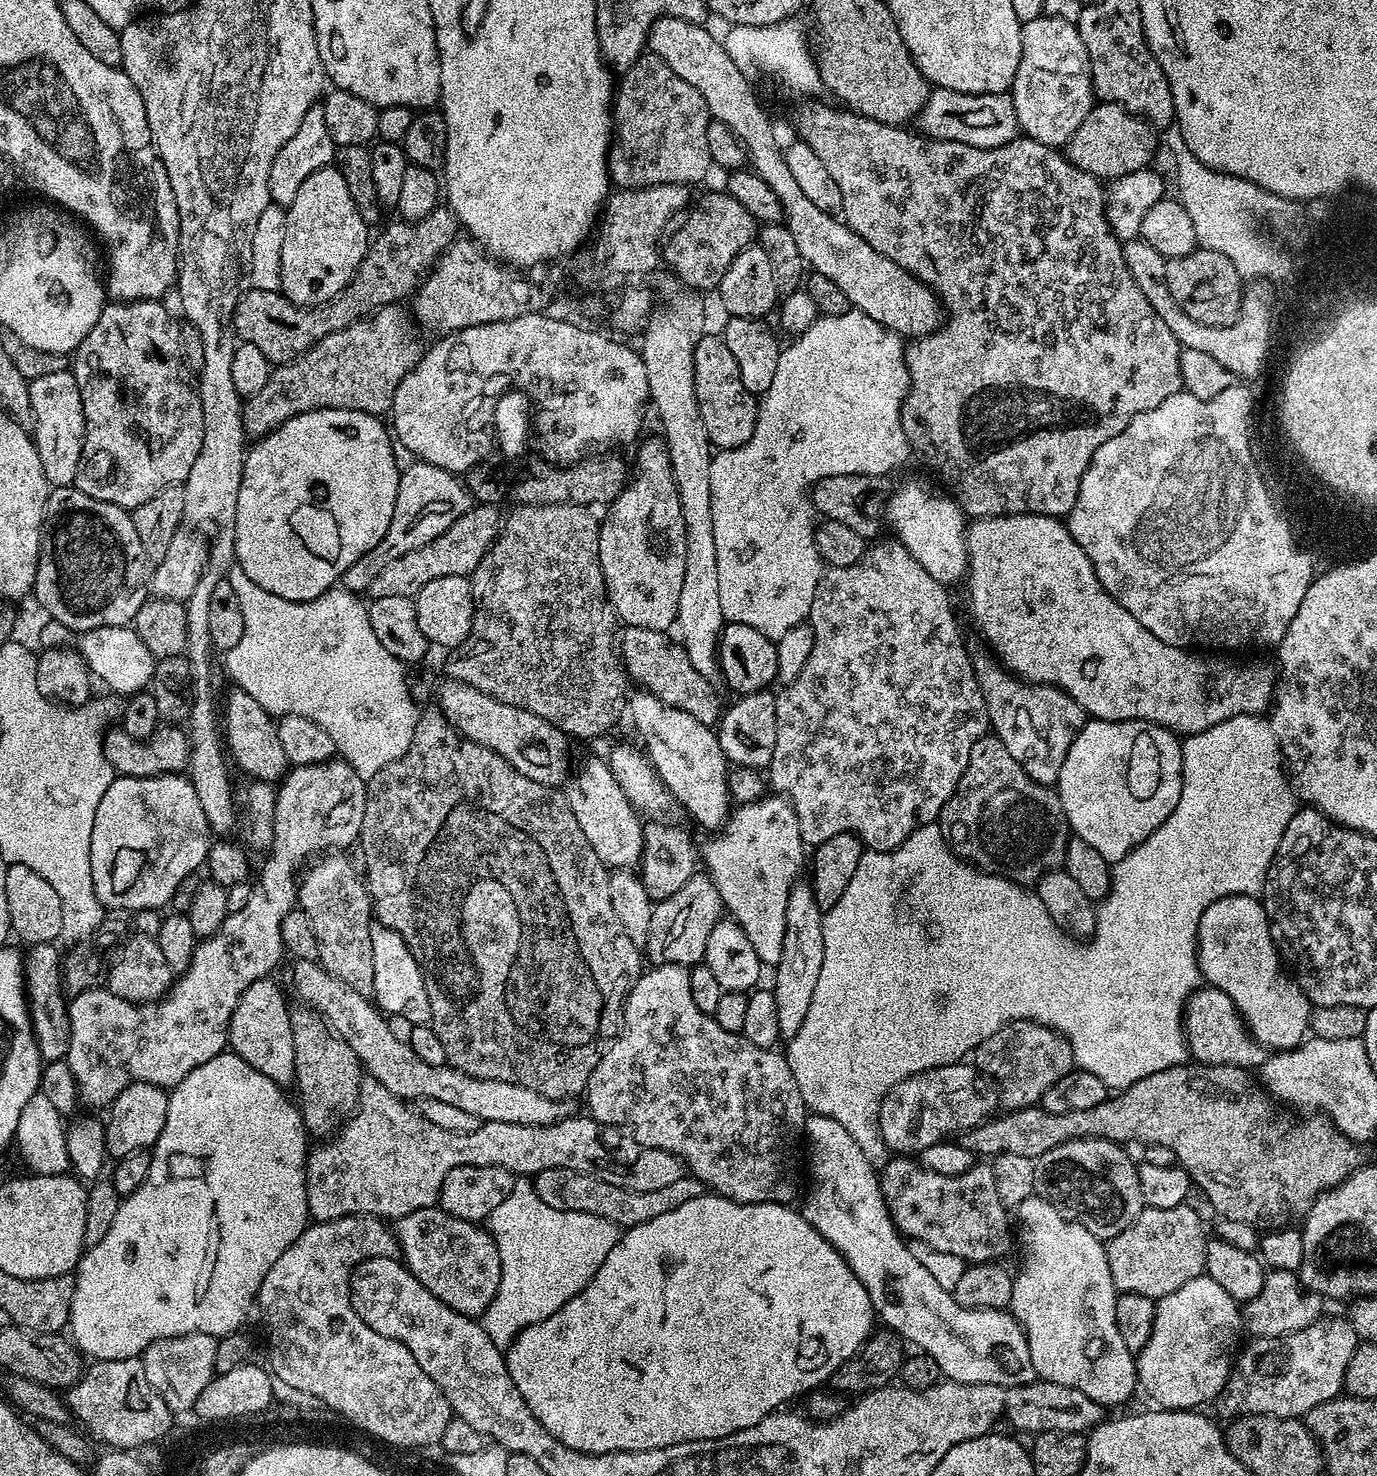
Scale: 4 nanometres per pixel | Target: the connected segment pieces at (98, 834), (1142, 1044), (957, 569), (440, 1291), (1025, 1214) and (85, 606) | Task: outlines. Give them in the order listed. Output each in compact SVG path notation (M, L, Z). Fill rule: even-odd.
M187 775L116 776L110 790L102 794L94 814L94 830L90 830L90 874L94 878L94 894L105 910L121 908L124 914L135 914L147 908L163 909L171 905L174 890L182 878L199 873L208 859L208 847L214 833L194 794L194 786Z
M1242 714L1241 716L1231 716L1226 718L1226 722L1218 722L1218 726L1210 726L1206 730L1202 730L1193 736L1183 737L1180 749L1184 755L1182 762L1182 770L1184 777L1182 778L1182 794L1178 798L1178 806L1174 806L1174 810L1170 814L1170 818L1166 818L1166 822L1162 822L1162 826L1158 826L1158 830L1154 830L1154 834L1150 834L1150 838L1146 838L1138 847L1132 849L1130 854L1126 854L1126 858L1115 861L1111 865L1112 885L1107 896L1104 897L1102 903L1096 908L1096 931L1087 942L1073 942L1054 922L1054 918L1050 918L1050 914L1046 910L1046 906L1042 906L1042 902L1036 897L1035 891L1029 890L1027 887L1016 884L1013 880L1007 880L1005 876L994 876L991 872L985 872L963 860L953 852L952 847L944 839L939 823L924 824L918 830L914 830L914 834L910 834L910 838L906 838L906 842L902 842L902 846L898 846L889 852L874 852L865 850L862 858L858 862L858 870L854 870L854 878L850 878L846 891L842 893L842 898L838 898L838 902L834 902L834 906L826 909L824 914L824 922L822 924L822 971L818 973L818 986L814 986L814 998L810 1002L810 1010L806 1010L806 1019L802 1022L802 1030L798 1030L798 1034L794 1034L792 1040L787 1041L786 1059L790 1066L790 1074L794 1074L794 1082L798 1082L798 1090L802 1090L802 1098L804 1099L804 1107L809 1113L818 1116L829 1116L834 1118L842 1127L850 1133L850 1138L854 1138L854 1142L858 1142L858 1146L862 1146L862 1154L866 1154L866 1158L870 1158L870 1162L877 1170L884 1167L890 1159L890 1149L886 1146L886 1142L880 1133L880 1104L884 1101L884 1096L894 1086L898 1086L898 1082L902 1082L906 1078L916 1076L919 1072L929 1072L931 1068L941 1068L947 1064L958 1064L965 1059L967 1054L975 1053L976 1048L982 1042L986 1042L986 1038L990 1038L990 1034L994 1034L994 1030L998 1030L1002 1026L1006 1026L1015 1020L1033 1020L1042 1026L1052 1028L1055 1032L1060 1032L1068 1039L1072 1047L1072 1059L1075 1067L1082 1072L1095 1074L1096 1077L1102 1078L1102 1082L1109 1090L1123 1090L1131 1086L1134 1082L1138 1082L1142 1078L1146 1078L1146 1074L1158 1074L1167 1068L1174 1068L1176 1064L1183 1064L1189 1059L1188 1043L1184 1040L1184 1005L1188 1003L1189 996L1196 991L1201 983L1200 964L1196 961L1196 931L1198 930L1198 922L1202 918L1202 914L1206 910L1206 906L1210 906L1218 898L1223 896L1256 896L1263 889L1264 880L1268 877L1268 871L1272 865L1274 854L1278 850L1278 842L1282 842L1282 834L1286 830L1286 826L1290 822L1292 813L1297 811L1298 800L1294 795L1294 789L1290 783L1289 777L1286 775L1286 761L1280 754L1278 746L1278 738L1274 734L1271 723L1263 715L1251 716L1250 714Z
M916 480L902 485L901 488L899 485L888 498L886 524L889 529L892 527L896 531L893 532L895 539L904 544L906 550L910 550L910 554L914 554L914 558L918 558L918 562L922 562L922 570L926 570L926 574L930 574L930 578L934 578L945 586L952 586L955 580L963 581L968 571L966 517L951 495L940 492L931 492L926 485L919 484Z
M433 1206L399 1217L394 1231L403 1264L426 1290L430 1290L430 1294L434 1294L434 1298L463 1316L483 1317L496 1297L502 1274L498 1246L487 1227L451 1216L439 1206Z
M1033 1194L1026 1198L1026 1202L1015 1208L1014 1216L1020 1219L1018 1248L1024 1251L1024 1257L1020 1260L1020 1269L1014 1272L1010 1311L1024 1327L1037 1377L1058 1386L1082 1390L1082 1394L1101 1406L1126 1403L1132 1391L1138 1388L1136 1356L1126 1350L1126 1342L1122 1342L1122 1334L1118 1334L1115 1321L1118 1291L1111 1278L1107 1247L1097 1236L1090 1234L1086 1226L1062 1218L1062 1214L1041 1196Z
M52 488L44 503L44 525L40 527L40 557L34 597L51 619L73 633L89 632L98 626L128 626L149 599L154 562L146 558L129 509L90 498L75 488Z

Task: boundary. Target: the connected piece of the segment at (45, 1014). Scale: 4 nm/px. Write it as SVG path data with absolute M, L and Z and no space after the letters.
M55 943L34 944L24 956L26 999L29 1003L32 1032L39 1046L41 1059L47 1063L67 1057L70 1034L68 1000L63 990L62 954L56 947Z

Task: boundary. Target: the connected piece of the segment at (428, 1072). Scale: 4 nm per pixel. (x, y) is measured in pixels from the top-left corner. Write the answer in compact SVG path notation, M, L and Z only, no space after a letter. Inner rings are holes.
M293 959L292 976L296 979L296 992L303 1003L312 1008L319 1016L324 1017L329 1028L354 1050L354 1054L362 1065L363 1071L371 1079L377 1080L390 1094L399 1096L405 1102L416 1102L435 1098L438 1102L447 1102L461 1110L474 1114L481 1122L514 1122L535 1126L535 1124L553 1124L564 1120L577 1111L575 1099L555 1100L538 1094L538 1090L530 1090L526 1086L518 1086L514 1082L494 1082L484 1078L474 1078L470 1074L462 1074L458 1069L443 1064L429 1066L414 1054L414 1050L406 1042L398 1042L394 1034L390 1034L385 1013L365 993L356 992L346 986L338 978L330 975L314 960Z

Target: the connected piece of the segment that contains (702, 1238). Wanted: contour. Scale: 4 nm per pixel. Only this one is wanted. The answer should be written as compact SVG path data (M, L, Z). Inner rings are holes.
M705 1194L698 1198L690 1198L690 1202L682 1202L682 1206L677 1206L676 1209L662 1214L659 1218L650 1218L650 1222L642 1222L638 1226L627 1229L614 1246L614 1250L610 1250L610 1254L606 1254L606 1262L602 1262L602 1266L598 1266L598 1274L594 1274L591 1282L578 1295L570 1298L570 1302L566 1302L566 1306L562 1306L554 1314L550 1314L550 1318L521 1330L516 1335L514 1343L506 1349L510 1378L514 1378L514 1386L518 1386L518 1394L522 1394L522 1398L526 1398L526 1406L530 1406L534 1418L538 1418L538 1422L542 1422L545 1430L550 1434L554 1434L554 1438L558 1438L558 1442L562 1442L576 1452L590 1452L593 1456L597 1456L603 1452L658 1450L659 1448L669 1448L675 1444L690 1442L691 1440L717 1440L723 1436L734 1434L738 1430L746 1430L750 1426L762 1422L762 1418L771 1416L773 1412L783 1409L787 1405L784 1404L787 1400L792 1400L795 1396L800 1395L803 1397L805 1394L827 1385L831 1381L832 1375L847 1360L857 1355L860 1346L866 1343L868 1337L872 1335L874 1331L874 1325L872 1325L872 1320L874 1324L874 1313L870 1302L870 1294L866 1294L866 1286L862 1286L862 1282L858 1282L854 1270L850 1270L850 1266L844 1261L842 1254L838 1254L838 1250L834 1250L834 1246L830 1246L830 1242L826 1242L826 1238L822 1238L822 1234L818 1234L818 1230L814 1230L814 1226L810 1226L810 1222L806 1222L803 1211L796 1209L795 1212L794 1209L795 1207L787 1204L739 1204L733 1200L727 1200L725 1196Z

